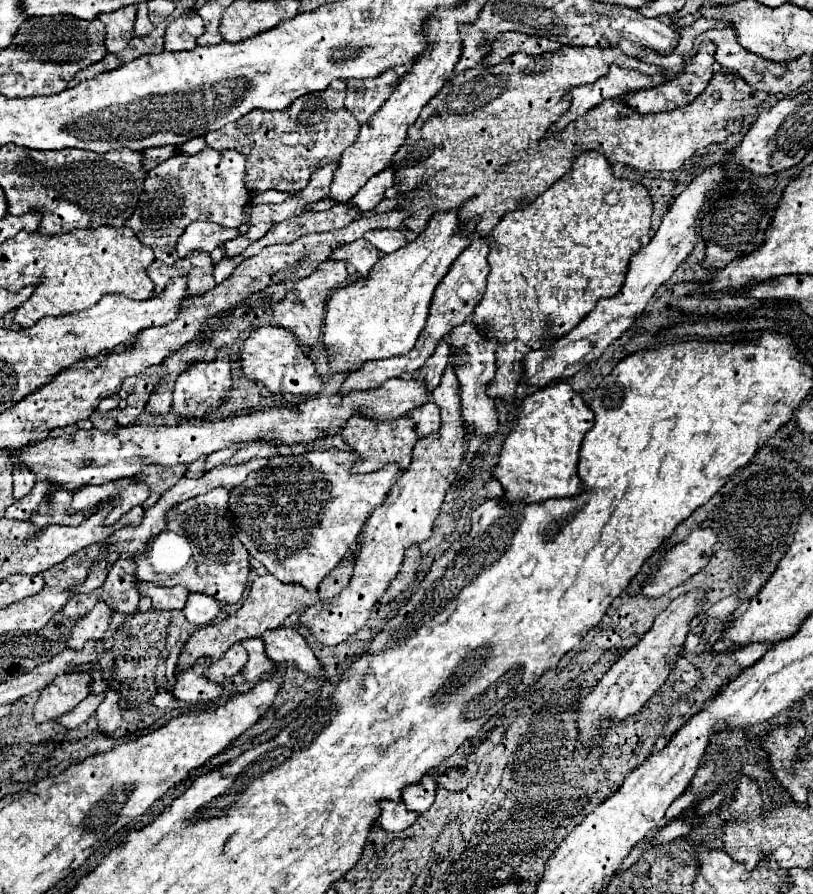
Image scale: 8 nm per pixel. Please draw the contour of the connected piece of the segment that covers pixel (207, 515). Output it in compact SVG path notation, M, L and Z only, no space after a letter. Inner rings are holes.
M214 488L174 506L168 512L168 528L152 538L148 548L132 556L132 560L138 564L136 576L142 582L184 586L190 592L210 594L222 604L234 604L242 598L250 574L250 554L236 536L226 488Z

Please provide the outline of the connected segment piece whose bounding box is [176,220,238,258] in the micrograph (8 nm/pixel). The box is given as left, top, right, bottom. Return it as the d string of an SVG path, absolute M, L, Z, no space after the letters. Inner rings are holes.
M196 220L196 222L188 224L184 234L178 238L176 252L180 258L186 258L188 254L192 254L196 250L212 252L214 248L222 246L224 242L236 238L236 234L238 234L236 228L224 228L214 222L198 222Z

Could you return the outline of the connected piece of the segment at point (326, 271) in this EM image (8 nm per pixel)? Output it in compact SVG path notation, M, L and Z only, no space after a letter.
M326 260L324 264L320 264L320 268L316 268L316 272L312 272L310 276L294 282L290 286L290 290L286 292L284 300L272 304L272 312L274 312L276 324L286 328L286 330L290 330L296 336L300 336L308 346L314 346L318 342L320 328L322 328L322 320L320 320L318 314L326 314L328 294L334 288L342 286L346 280L348 280L346 264L340 264L340 262L334 262L334 260Z

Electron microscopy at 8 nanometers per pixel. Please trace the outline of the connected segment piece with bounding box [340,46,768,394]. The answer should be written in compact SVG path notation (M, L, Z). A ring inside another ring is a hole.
M562 46L560 52L548 52L548 56L528 56L526 52L518 52L516 56L508 56L504 64L496 64L490 68L486 64L476 64L476 68L468 68L468 72L460 72L460 76L450 78L448 84L444 84L444 88L422 108L416 124L408 128L408 140L396 150L396 156L392 156L392 164L390 164L390 168L396 174L396 184L400 188L400 194L406 196L404 200L398 202L398 208L410 212L408 220L404 222L404 228L414 234L420 234L436 210L442 212L442 210L452 208L452 202L456 196L458 198L464 196L462 202L458 202L458 206L462 206L466 200L470 200L472 196L478 198L478 194L482 192L480 198L488 198L488 212L480 214L478 226L472 232L470 246L452 262L452 268L438 284L432 304L430 304L426 328L422 330L414 350L408 356L366 362L360 370L348 374L348 378L342 384L340 394L352 392L352 390L368 390L368 388L380 386L388 378L398 378L404 372L418 370L434 354L434 348L438 346L438 342L444 336L448 336L448 332L454 326L460 326L470 318L470 314L474 312L474 308L478 306L478 302L482 300L486 292L486 276L490 272L490 266L486 262L486 256L490 252L490 244L486 240L488 234L502 220L506 212L514 210L520 204L520 200L534 200L538 194L550 188L556 180L560 180L566 174L566 166L570 166L572 156L578 156L580 152L586 152L586 150L598 150L606 156L606 160L612 166L624 164L632 168L660 170L660 172L678 170L684 164L684 160L688 160L696 150L702 150L710 144L720 144L730 134L740 132L744 118L756 114L762 100L766 100L768 96L768 94L758 94L759 92L737 74L716 74L712 82L708 84L708 88L686 108L676 108L674 112L662 112L662 114L638 114L636 110L628 108L628 104L624 104L624 96L620 96L616 100L600 102L580 120L574 120L572 124L568 124L562 132L548 134L550 126L566 112L568 96L570 96L566 90L572 90L574 86L580 86L586 82L596 82L600 76L608 74L612 64L620 68L634 68L642 74L660 74L660 68L656 68L654 64L624 56L620 48ZM536 82L544 86L548 82L552 84L552 90L540 88L540 84Z

